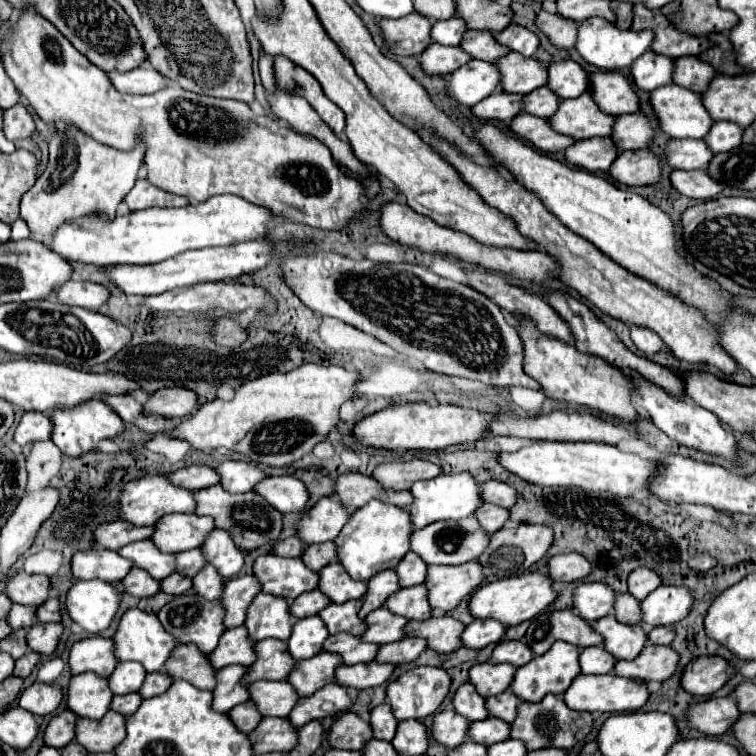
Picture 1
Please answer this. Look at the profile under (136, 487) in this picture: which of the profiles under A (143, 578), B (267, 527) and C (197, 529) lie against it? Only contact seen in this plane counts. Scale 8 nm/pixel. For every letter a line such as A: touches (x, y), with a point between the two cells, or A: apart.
A: apart
B: touches (195, 502)
C: touches (172, 513)

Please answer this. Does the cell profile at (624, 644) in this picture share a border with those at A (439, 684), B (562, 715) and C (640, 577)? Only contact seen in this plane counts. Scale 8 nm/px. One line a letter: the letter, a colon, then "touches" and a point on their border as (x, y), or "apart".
A: apart
B: apart
C: apart

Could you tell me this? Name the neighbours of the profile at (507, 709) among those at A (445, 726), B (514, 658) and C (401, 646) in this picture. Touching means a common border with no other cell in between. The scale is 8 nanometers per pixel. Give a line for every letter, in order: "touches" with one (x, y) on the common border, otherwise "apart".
A: apart
B: apart
C: apart

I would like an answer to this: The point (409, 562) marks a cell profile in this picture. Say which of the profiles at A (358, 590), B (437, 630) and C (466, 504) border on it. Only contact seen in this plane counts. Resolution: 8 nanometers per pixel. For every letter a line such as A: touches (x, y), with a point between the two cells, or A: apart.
A: apart
B: apart
C: apart

